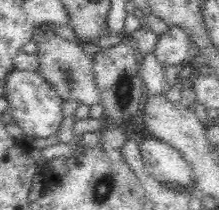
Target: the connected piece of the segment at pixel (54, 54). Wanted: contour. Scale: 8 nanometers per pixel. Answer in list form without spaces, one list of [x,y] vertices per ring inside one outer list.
[[[45,24],[45,30],[41,31],[43,35],[39,38],[35,51],[40,61],[38,72],[41,77],[48,80],[64,101],[76,99],[80,101],[80,105],[100,105],[101,94],[94,76],[91,57],[81,45],[77,46],[76,43],[61,38],[49,24]]]

